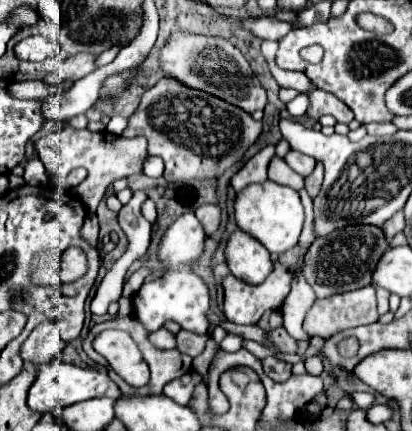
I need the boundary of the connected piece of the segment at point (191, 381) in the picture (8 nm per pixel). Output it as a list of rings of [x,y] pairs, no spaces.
[[[190,371],[184,374],[184,376],[180,376],[180,378],[172,380],[170,384],[166,384],[164,394],[166,394],[168,398],[172,398],[174,402],[178,402],[178,404],[186,406],[186,404],[188,404],[188,400],[190,400],[190,396],[192,396],[194,386],[196,386],[200,380],[202,380],[200,374],[195,371]]]

